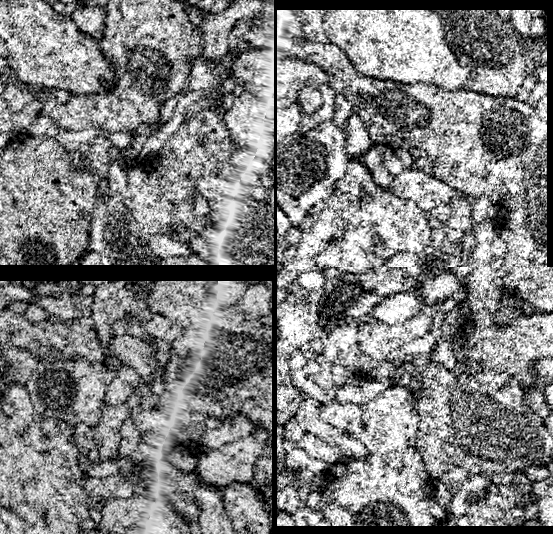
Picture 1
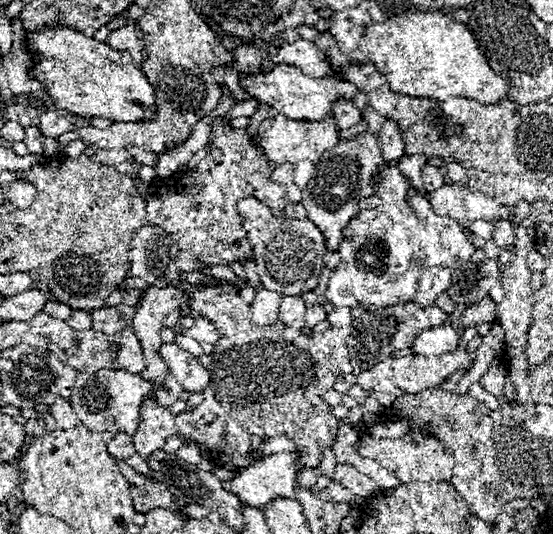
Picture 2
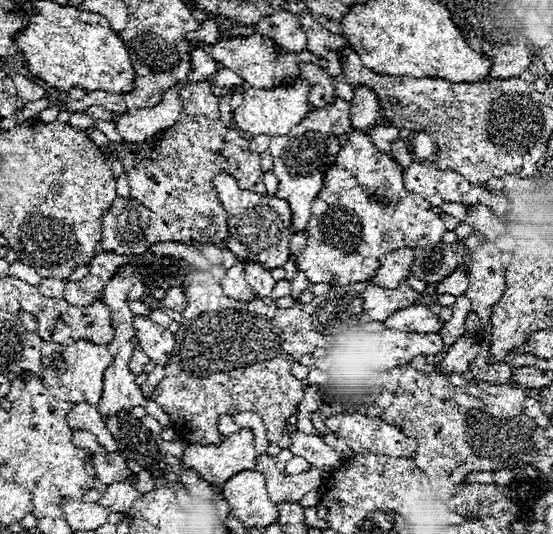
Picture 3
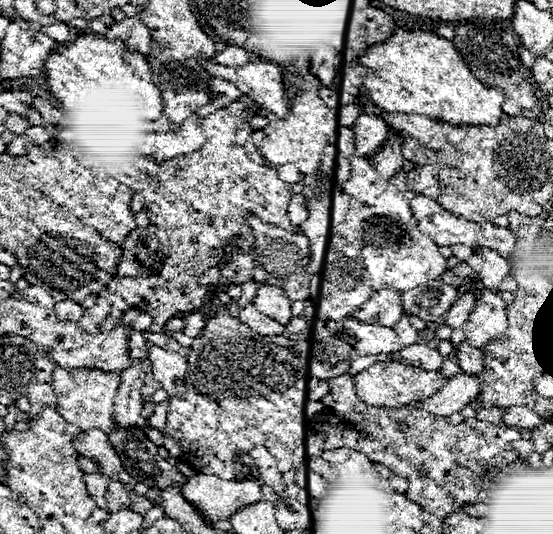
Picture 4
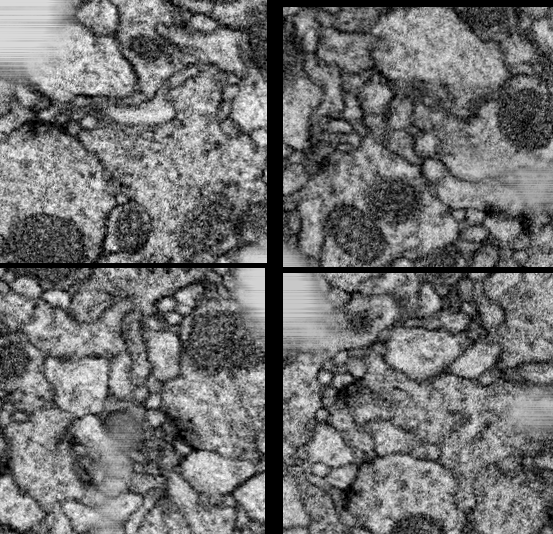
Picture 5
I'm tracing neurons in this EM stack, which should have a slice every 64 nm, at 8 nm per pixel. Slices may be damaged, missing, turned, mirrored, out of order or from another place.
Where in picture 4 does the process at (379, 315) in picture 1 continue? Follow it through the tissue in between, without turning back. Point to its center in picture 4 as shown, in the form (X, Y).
(421, 356)

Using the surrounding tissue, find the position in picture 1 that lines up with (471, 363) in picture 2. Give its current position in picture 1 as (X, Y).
(435, 331)

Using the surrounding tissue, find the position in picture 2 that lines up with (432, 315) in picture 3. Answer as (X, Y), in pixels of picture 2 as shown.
(463, 338)

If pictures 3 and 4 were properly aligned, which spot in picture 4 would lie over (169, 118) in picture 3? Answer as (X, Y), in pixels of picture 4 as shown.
(195, 145)

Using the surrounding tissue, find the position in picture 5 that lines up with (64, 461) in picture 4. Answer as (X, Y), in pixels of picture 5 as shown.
(62, 447)

